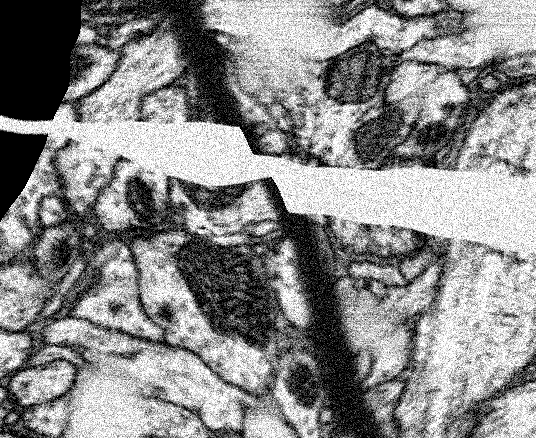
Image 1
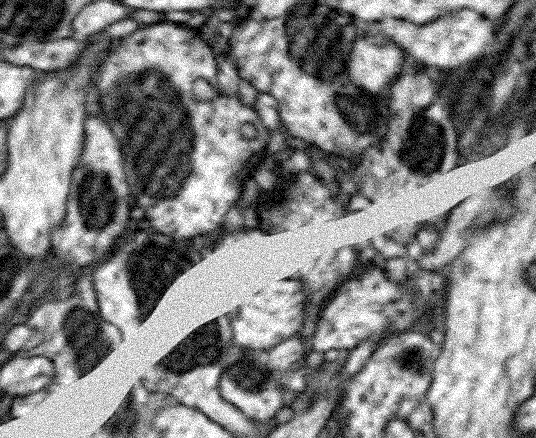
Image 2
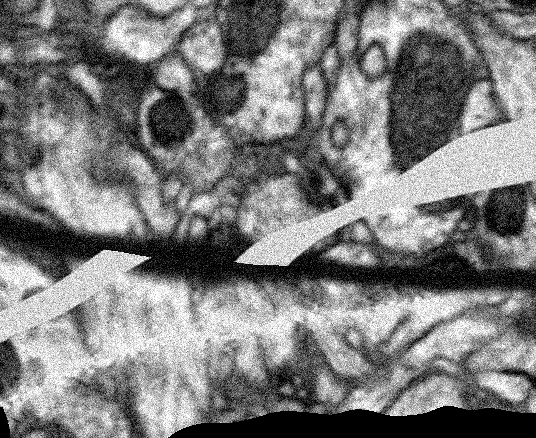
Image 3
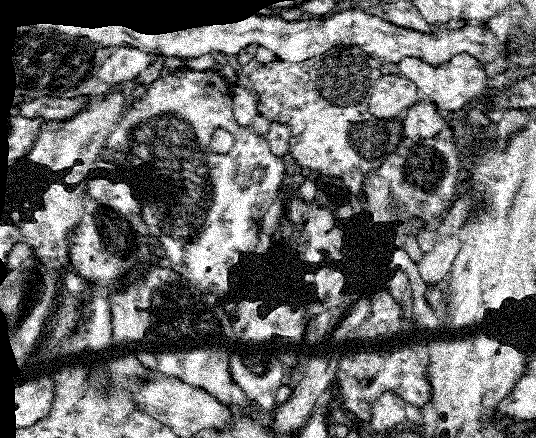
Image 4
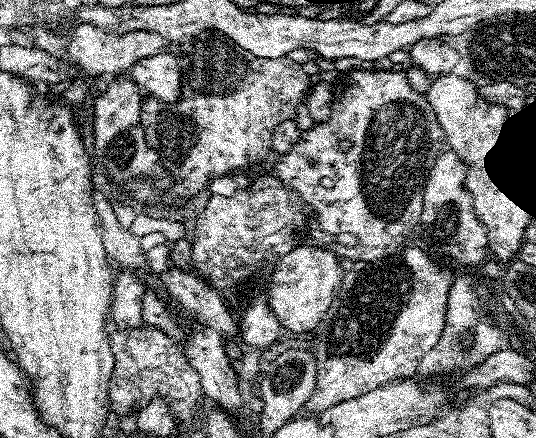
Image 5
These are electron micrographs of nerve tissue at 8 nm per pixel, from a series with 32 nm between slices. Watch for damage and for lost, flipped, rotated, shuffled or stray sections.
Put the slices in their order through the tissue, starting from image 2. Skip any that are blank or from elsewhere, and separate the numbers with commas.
2, 3, 4, 5, 1

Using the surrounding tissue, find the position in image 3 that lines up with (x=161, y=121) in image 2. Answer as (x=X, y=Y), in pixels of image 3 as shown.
(x=418, y=94)

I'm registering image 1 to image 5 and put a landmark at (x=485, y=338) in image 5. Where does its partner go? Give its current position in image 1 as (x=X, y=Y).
(x=95, y=307)

